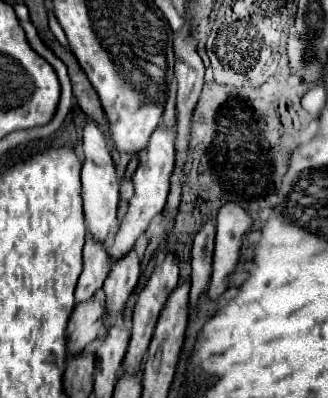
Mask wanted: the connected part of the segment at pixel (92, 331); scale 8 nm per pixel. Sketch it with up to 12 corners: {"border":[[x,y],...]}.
{"border":[[104,299],[74,307],[66,337],[80,353],[104,329]]}

